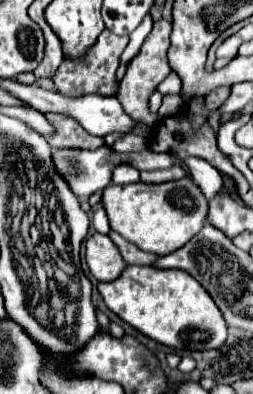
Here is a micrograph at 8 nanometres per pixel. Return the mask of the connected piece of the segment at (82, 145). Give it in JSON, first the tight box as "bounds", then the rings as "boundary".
{"bounds":[45,114,103,150],"boundary":[[[45,114],[45,116],[57,128],[57,134],[53,138],[47,138],[51,142],[51,148],[95,150],[103,146],[103,138],[95,138],[87,134],[77,122],[71,122],[69,118],[59,118],[59,114]]]}

